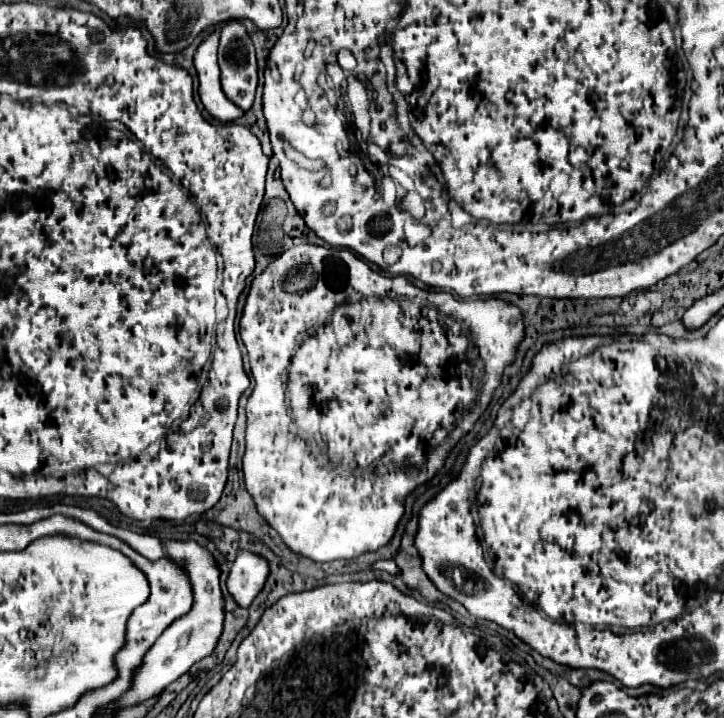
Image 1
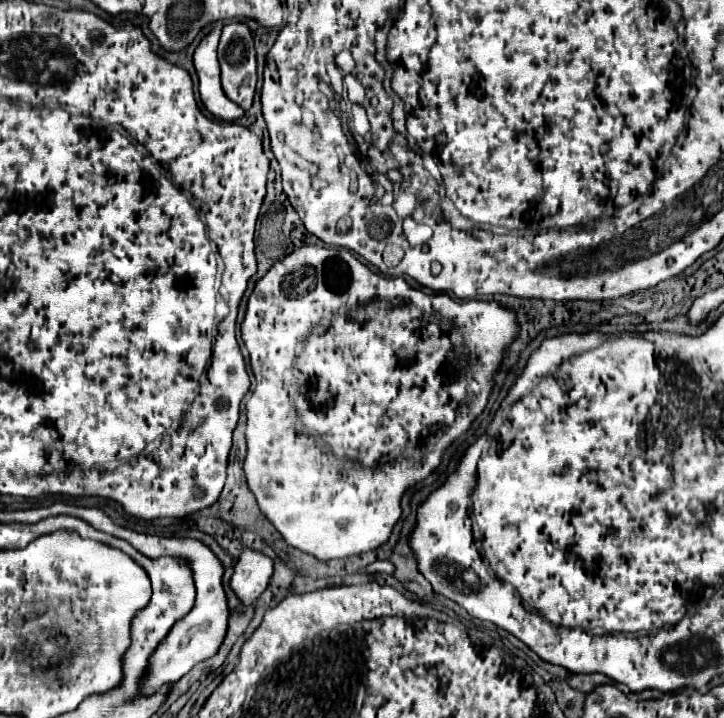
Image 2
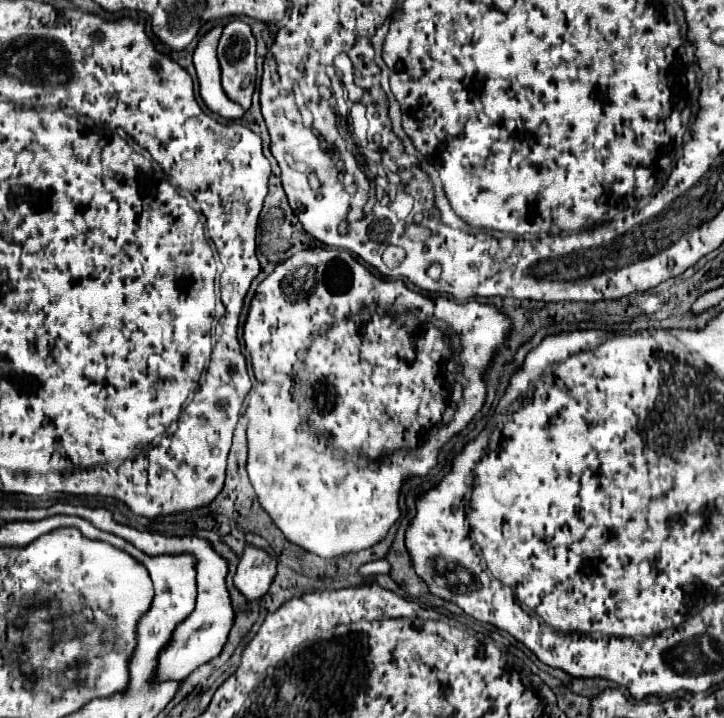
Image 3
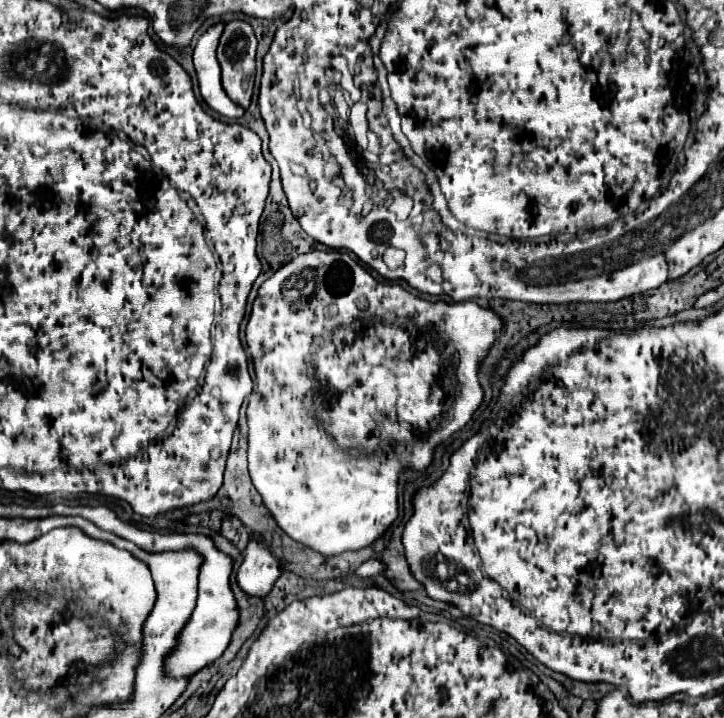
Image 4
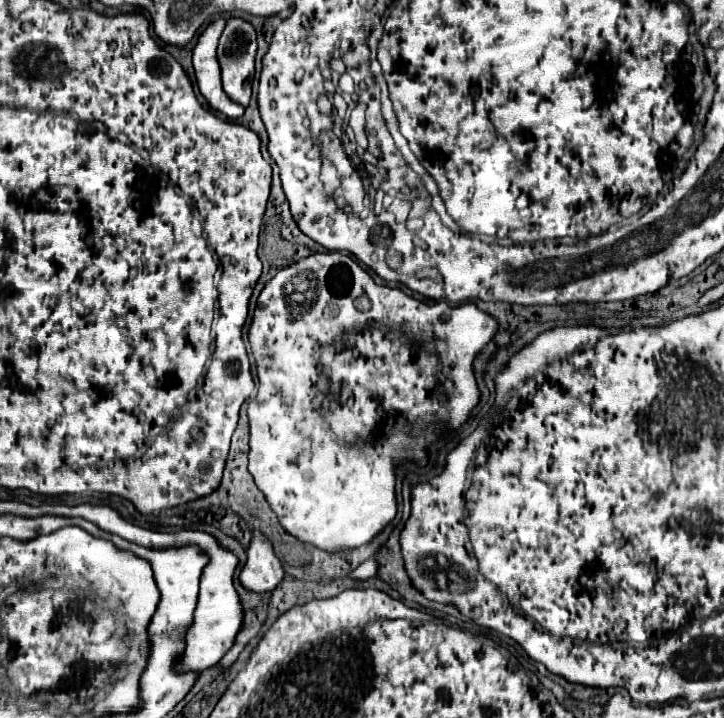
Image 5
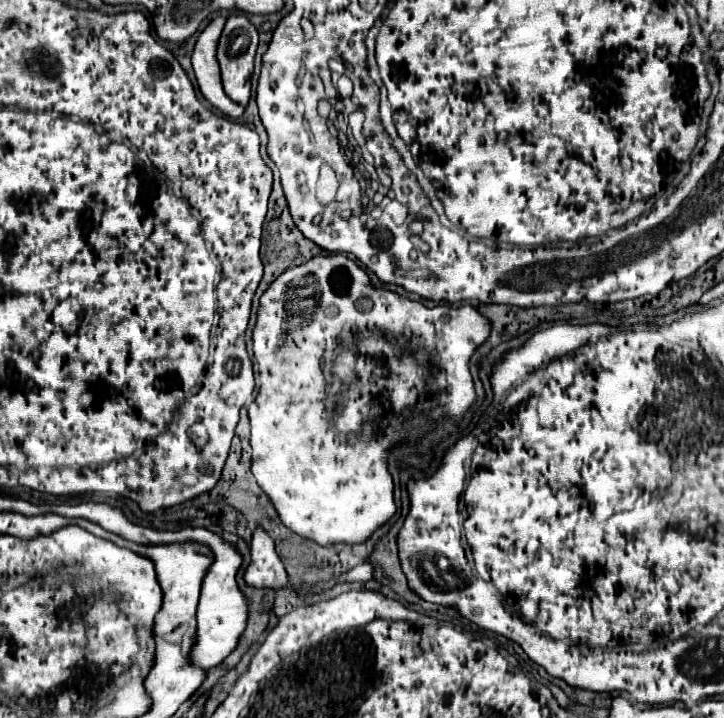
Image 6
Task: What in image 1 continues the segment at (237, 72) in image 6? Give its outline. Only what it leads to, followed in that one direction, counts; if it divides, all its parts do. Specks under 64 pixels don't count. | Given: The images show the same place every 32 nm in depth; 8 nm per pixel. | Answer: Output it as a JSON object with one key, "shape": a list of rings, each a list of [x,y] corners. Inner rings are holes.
{"shape":[[[228,22],[222,28],[220,48],[218,48],[218,64],[222,70],[222,90],[224,94],[242,110],[248,110],[254,102],[256,86],[258,86],[258,66],[256,66],[256,52],[254,44],[240,22]]]}

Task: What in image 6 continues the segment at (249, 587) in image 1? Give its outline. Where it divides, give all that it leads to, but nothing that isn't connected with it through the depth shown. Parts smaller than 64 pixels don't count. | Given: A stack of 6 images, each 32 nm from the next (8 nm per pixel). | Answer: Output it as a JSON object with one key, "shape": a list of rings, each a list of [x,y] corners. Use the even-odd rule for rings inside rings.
{"shape":[[[256,524],[254,528],[250,550],[252,550],[252,560],[244,572],[244,580],[248,586],[282,588],[288,584],[288,574],[282,566],[280,556],[274,550],[274,542],[260,524]]]}

